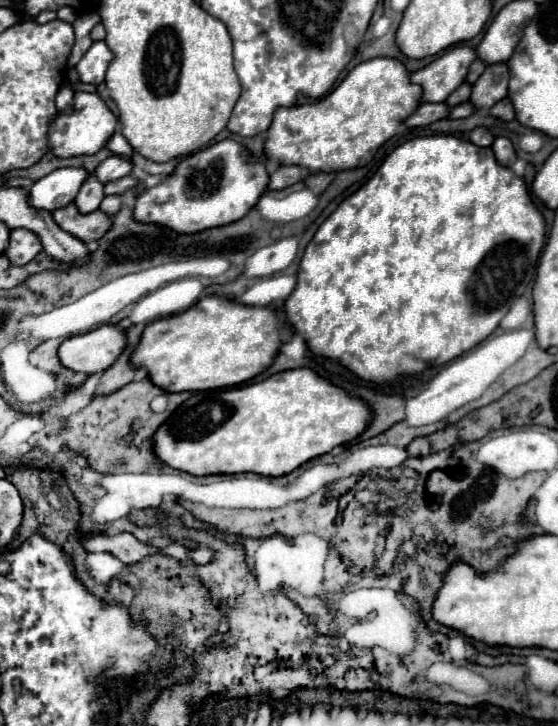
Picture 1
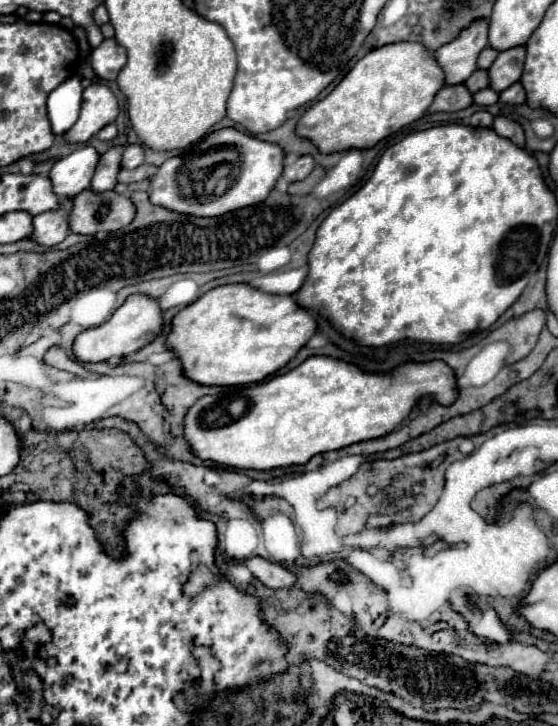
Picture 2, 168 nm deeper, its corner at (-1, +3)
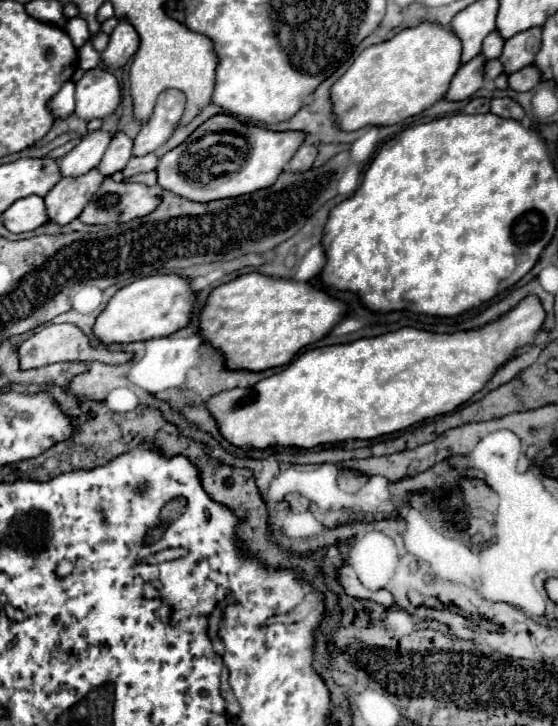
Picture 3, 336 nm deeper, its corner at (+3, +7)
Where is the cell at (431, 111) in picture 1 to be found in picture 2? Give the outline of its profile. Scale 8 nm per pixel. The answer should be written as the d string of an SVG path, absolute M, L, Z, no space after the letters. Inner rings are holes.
M464 83L460 85L446 85L440 89L440 93L434 97L432 105L430 105L430 111L436 113L436 111L460 111L460 109L466 109L468 105L472 103L472 93L466 89Z

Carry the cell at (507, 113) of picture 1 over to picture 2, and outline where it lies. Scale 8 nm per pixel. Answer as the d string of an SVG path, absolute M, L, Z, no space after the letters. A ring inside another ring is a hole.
M518 81L518 83L514 83L512 87L508 87L506 91L502 91L502 93L500 93L500 101L502 101L502 103L510 103L510 105L520 105L520 103L524 103L524 101L526 101L526 91L524 91L522 83Z

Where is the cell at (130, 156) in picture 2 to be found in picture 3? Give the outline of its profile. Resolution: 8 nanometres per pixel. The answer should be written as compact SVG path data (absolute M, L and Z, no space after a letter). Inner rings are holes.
M168 89L158 97L156 109L154 109L150 121L142 127L142 131L134 139L132 153L136 157L152 153L164 141L168 141L168 137L174 133L176 123L180 121L180 115L184 111L184 103L186 103L184 95L176 89Z

